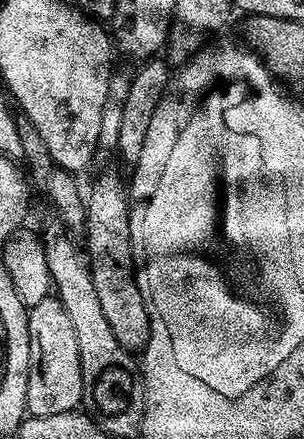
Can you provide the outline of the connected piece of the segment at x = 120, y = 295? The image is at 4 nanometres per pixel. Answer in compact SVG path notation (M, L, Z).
M104 172L86 192L86 222L82 233L86 245L88 269L94 278L94 290L102 306L118 346L133 354L143 353L150 342L150 318L148 307L142 298L142 290L136 281L136 259L132 257L132 239L130 238L130 218L128 210L130 196L126 184L120 181L116 172Z

